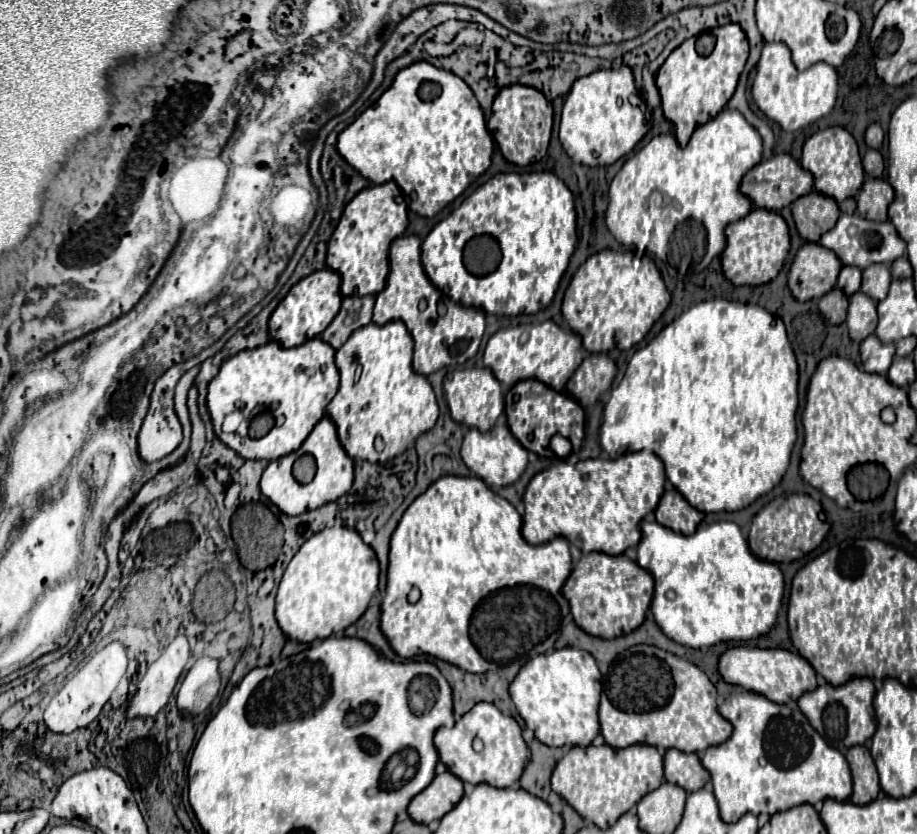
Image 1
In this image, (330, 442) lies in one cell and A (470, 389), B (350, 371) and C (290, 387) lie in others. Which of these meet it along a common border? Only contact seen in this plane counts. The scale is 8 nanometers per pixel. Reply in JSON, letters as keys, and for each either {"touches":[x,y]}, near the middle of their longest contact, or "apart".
{"A":"apart","B":{"touches":[338,437]},"C":{"touches":[300,446]}}

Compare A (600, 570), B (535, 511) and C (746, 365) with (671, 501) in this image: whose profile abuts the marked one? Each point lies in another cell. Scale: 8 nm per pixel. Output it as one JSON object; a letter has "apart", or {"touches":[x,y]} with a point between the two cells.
{"A":"apart","B":{"touches":[658,502]},"C":{"touches":[687,501]}}

